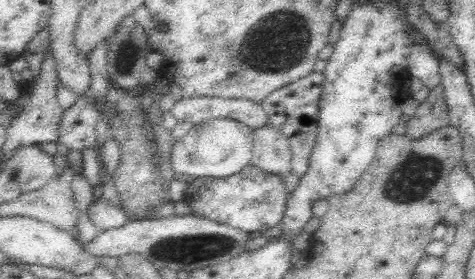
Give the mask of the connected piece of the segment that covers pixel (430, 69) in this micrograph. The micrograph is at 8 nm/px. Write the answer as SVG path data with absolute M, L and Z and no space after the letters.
M413 45L410 49L407 61L407 72L409 77L420 79L423 87L434 89L440 84L440 74L434 50L425 45Z

